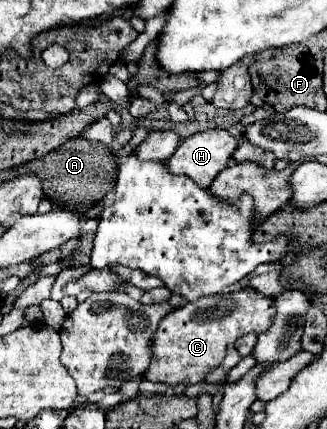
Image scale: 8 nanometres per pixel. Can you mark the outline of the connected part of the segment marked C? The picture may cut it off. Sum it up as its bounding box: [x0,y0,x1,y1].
[144,288,276,384]

